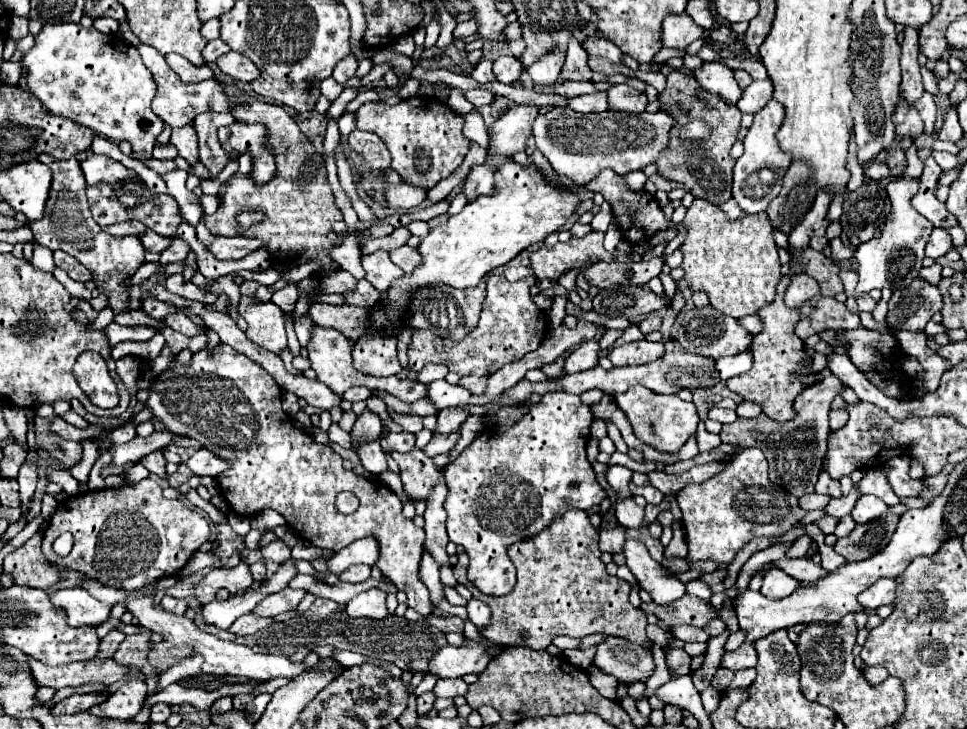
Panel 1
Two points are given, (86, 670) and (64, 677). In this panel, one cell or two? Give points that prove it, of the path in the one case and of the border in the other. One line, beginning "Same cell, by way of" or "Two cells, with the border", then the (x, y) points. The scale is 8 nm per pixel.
Same cell, by way of (76, 669)

